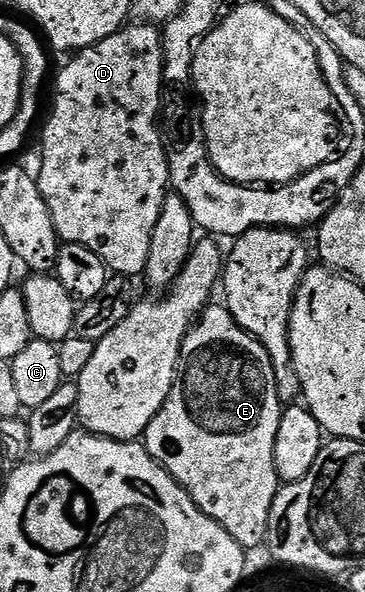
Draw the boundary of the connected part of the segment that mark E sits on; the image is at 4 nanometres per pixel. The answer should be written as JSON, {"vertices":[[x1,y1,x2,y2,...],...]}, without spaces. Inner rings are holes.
{"vertices":[[222,303,214,304,204,308,200,312,198,320,187,331,187,337,181,346,181,354,179,355,179,369,175,371,175,381,161,406,161,410,155,415,153,422,149,422,145,433,145,447,147,453,187,491,189,498,193,498,193,502,200,510,209,514,209,518,213,518,213,522,222,526,244,550,252,550,251,548,257,547,259,543,262,545,267,539,267,527,269,526,269,514,273,510,273,498,277,498,281,487,281,481,275,469,275,443,285,406,277,398,277,382,273,378,273,362,269,358,269,354,265,354,265,346,261,346,261,342,257,342,257,338,250,336,235,321,233,314,227,307]]}

